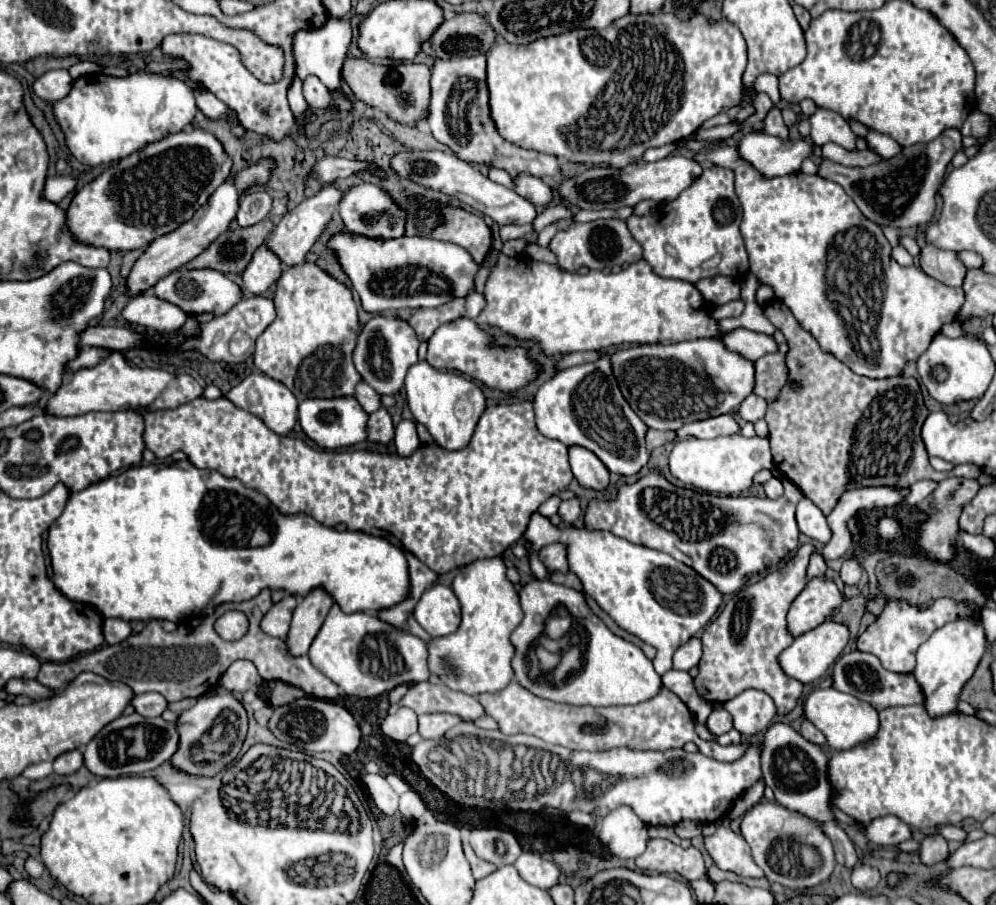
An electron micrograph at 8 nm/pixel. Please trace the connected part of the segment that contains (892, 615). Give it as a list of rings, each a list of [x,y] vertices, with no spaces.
[[[937,599],[925,611],[909,607],[905,601],[889,601],[883,607],[883,613],[879,615],[879,619],[859,637],[857,649],[865,651],[865,653],[873,653],[887,671],[913,673],[915,653],[917,653],[919,645],[925,643],[931,637],[931,633],[935,629],[943,627],[945,623],[949,623],[949,621],[953,621],[957,617],[973,615],[973,613],[975,611],[969,611],[961,601],[953,601],[953,599]]]

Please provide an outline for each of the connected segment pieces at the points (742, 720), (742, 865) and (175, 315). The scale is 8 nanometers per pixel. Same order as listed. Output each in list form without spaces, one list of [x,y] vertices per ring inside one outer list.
[[[747,689],[737,697],[713,707],[727,709],[733,717],[735,729],[743,735],[755,735],[759,731],[765,731],[777,713],[773,699],[759,689]]]
[[[717,825],[713,835],[703,837],[705,849],[719,869],[733,871],[743,877],[763,877],[763,871],[751,857],[747,841],[737,835],[731,827]]]
[[[145,293],[133,297],[123,307],[121,315],[131,325],[139,325],[163,333],[171,333],[187,321],[187,315],[181,309],[177,309],[177,305],[169,305],[167,301],[161,301],[159,297]]]

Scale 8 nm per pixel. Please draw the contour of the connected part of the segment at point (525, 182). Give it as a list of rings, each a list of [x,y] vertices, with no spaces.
[[[519,175],[515,179],[515,191],[531,201],[535,207],[547,207],[553,201],[553,191],[549,185],[545,185],[539,177],[533,175]]]

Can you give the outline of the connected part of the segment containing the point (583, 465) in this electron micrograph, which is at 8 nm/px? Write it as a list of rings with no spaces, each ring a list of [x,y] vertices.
[[[573,445],[569,447],[569,463],[571,463],[575,479],[583,487],[601,491],[609,485],[609,471],[593,451],[581,445]]]

